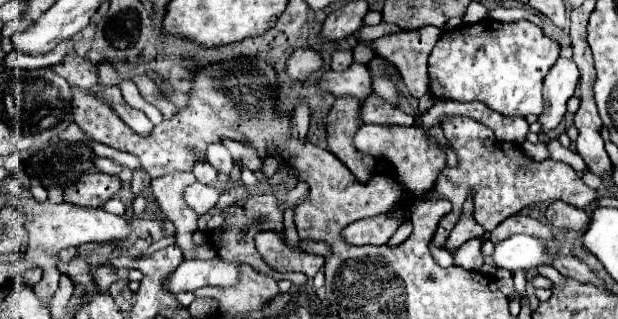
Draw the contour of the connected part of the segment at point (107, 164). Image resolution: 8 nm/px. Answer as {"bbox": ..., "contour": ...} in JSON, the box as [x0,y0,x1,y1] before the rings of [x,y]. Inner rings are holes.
{"bbox":[96,158,122,176],"contour":[[[96,158],[96,168],[102,172],[108,172],[108,174],[114,174],[114,176],[118,176],[122,172],[122,166],[110,158]]]}

